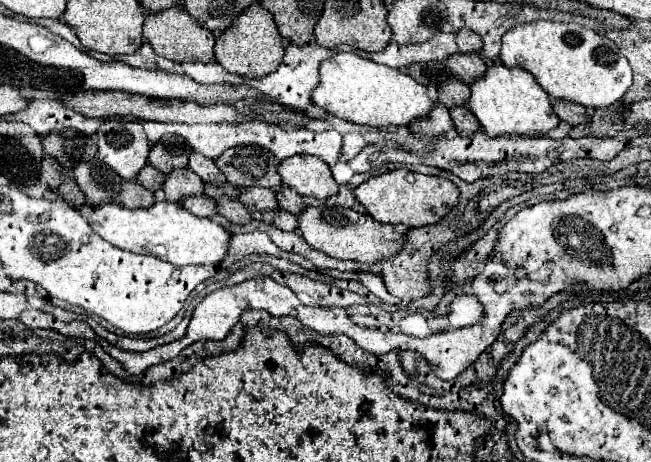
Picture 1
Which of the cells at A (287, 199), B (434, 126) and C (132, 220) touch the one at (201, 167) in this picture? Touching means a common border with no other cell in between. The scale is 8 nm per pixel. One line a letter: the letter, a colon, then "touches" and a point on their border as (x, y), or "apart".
A: apart
B: apart
C: apart

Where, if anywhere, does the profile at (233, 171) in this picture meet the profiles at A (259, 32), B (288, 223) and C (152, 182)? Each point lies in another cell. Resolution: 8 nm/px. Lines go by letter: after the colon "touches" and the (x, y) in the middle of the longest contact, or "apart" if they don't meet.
A: apart
B: apart
C: apart

